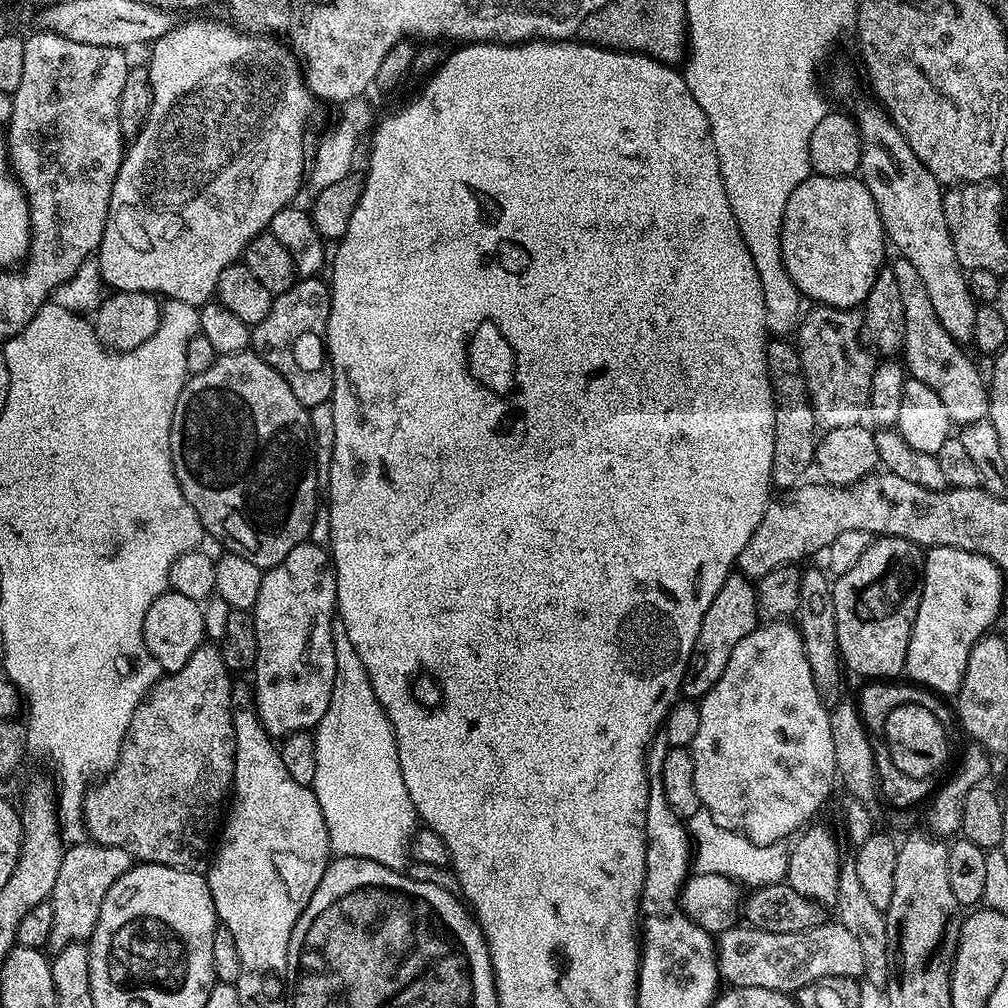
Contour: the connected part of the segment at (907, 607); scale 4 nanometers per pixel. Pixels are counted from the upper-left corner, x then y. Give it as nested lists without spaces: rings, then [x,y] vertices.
[[[869,544],[866,554],[862,554],[862,558],[858,558],[858,562],[854,566],[850,566],[850,570],[846,570],[846,574],[835,577],[832,597],[834,598],[834,614],[838,626],[838,642],[836,644],[840,647],[842,664],[847,671],[849,668],[850,671],[857,672],[860,676],[868,676],[864,678],[869,681],[884,682],[889,678],[899,677],[896,675],[905,671],[904,663],[910,646],[910,634],[914,626],[914,618],[918,614],[918,606],[922,602],[922,594],[914,592],[908,600],[856,600],[854,594],[860,588],[860,584],[870,582],[870,550],[872,554],[876,554],[876,556],[872,556],[872,566],[876,570],[874,574],[878,576],[884,570],[884,566],[888,564],[888,556],[886,556],[886,560],[880,560],[882,548],[880,546],[876,548],[873,544]]]

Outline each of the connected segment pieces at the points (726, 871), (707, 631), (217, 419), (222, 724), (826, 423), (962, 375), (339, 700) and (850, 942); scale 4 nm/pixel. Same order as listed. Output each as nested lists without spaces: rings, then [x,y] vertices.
[[[701,810],[687,817],[686,827],[694,845],[696,872],[722,874],[741,886],[778,884],[787,877],[789,849],[783,843],[755,844],[740,832],[732,832],[728,828],[718,826],[712,813],[707,810]]]
[[[733,574],[726,578],[714,602],[710,602],[710,610],[706,610],[698,630],[695,655],[682,689],[687,699],[699,701],[716,685],[718,678],[722,678],[722,670],[726,670],[726,662],[730,662],[730,654],[734,654],[734,646],[758,627],[757,597],[757,585],[749,577]]]
[[[246,351],[238,354],[226,354],[217,356],[214,366],[210,370],[202,370],[202,374],[197,376],[189,375],[184,381],[184,389],[174,406],[174,418],[170,426],[170,458],[174,466],[174,474],[178,478],[178,486],[194,506],[194,510],[200,519],[200,525],[204,527],[205,533],[209,537],[221,540],[225,544],[227,551],[234,555],[241,555],[249,562],[254,562],[260,569],[267,570],[278,566],[294,546],[305,543],[312,532],[312,523],[316,520],[316,442],[312,439],[312,417],[309,409],[304,407],[298,398],[294,398],[294,390],[290,390],[290,382],[270,366],[257,352]]]
[[[201,646],[194,650],[190,662],[186,662],[182,670],[161,675],[160,681],[148,691],[138,710],[134,710],[118,762],[97,783],[101,784],[97,788],[96,785],[89,787],[84,796],[84,831],[95,843],[118,846],[126,850],[133,861],[142,864],[189,870],[195,869],[204,855],[209,855],[225,807],[224,795],[229,795],[234,774],[233,683],[233,673],[229,672],[216,646]]]
[[[812,306],[801,319],[794,343],[800,350],[808,397],[821,429],[865,423],[877,361],[862,339],[863,331],[863,315],[850,308]]]
[[[903,258],[891,261],[894,278],[898,278],[898,290],[902,293],[902,310],[904,311],[904,347],[902,360],[906,372],[911,379],[926,382],[938,398],[946,405],[946,414],[950,414],[953,425],[963,426],[976,423],[988,415],[988,386],[985,373],[976,369],[971,358],[963,352],[961,341],[950,338],[950,334],[938,322],[938,314],[934,314],[934,305],[926,294],[926,286],[922,286],[922,278],[918,278],[918,270],[910,266]]]
[[[338,618],[332,621],[332,641],[336,663],[334,690],[330,694],[326,714],[322,714],[314,729],[318,767],[314,770],[314,782],[310,787],[318,798],[318,806],[322,806],[328,846],[336,856],[357,856],[400,870],[405,867],[404,863],[409,863],[418,817],[414,802],[410,802],[410,790],[406,790],[406,782],[402,782],[394,730],[390,726],[390,718],[386,718],[386,710],[382,710],[378,698],[374,698],[374,686],[370,686],[366,666],[362,666],[362,658],[358,658],[358,650],[354,650],[354,642],[350,642],[350,634],[346,634],[346,626]]]
[[[825,922],[822,926],[802,930],[798,934],[774,934],[747,926],[727,928],[718,936],[718,963],[721,977],[733,988],[762,987],[787,994],[795,994],[799,988],[818,978],[831,976],[860,978],[864,974],[862,949],[858,947],[858,938],[854,938],[854,934],[850,934],[850,930],[846,930],[846,926],[842,926],[839,922]]]

